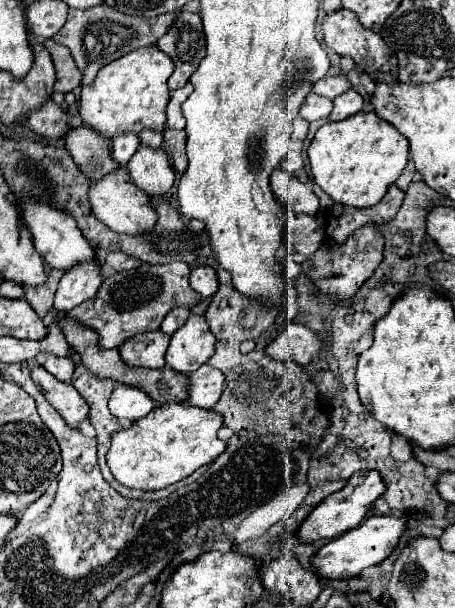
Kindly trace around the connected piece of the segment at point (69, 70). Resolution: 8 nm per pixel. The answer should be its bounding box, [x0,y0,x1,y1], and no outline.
[45,40,81,94]

